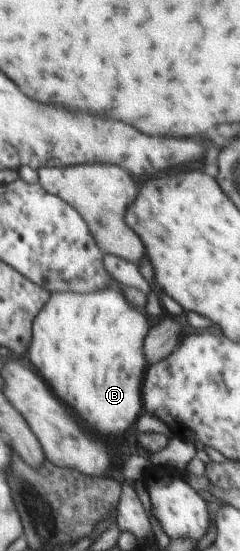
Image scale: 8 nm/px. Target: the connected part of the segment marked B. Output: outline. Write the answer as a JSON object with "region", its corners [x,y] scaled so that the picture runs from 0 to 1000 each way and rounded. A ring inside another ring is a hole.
{"region":[[[496,521],[371,535],[221,530],[208,546],[146,577],[142,612],[113,646],[163,670],[179,688],[196,688],[229,717],[263,724],[279,735],[296,735],[338,753],[338,760],[354,760],[363,771],[396,775],[388,782],[421,786],[429,793],[496,793],[504,786],[546,779],[546,771],[596,746],[588,702],[613,670],[596,623],[604,612],[621,608],[621,597],[629,597],[621,579],[529,550]]]}

